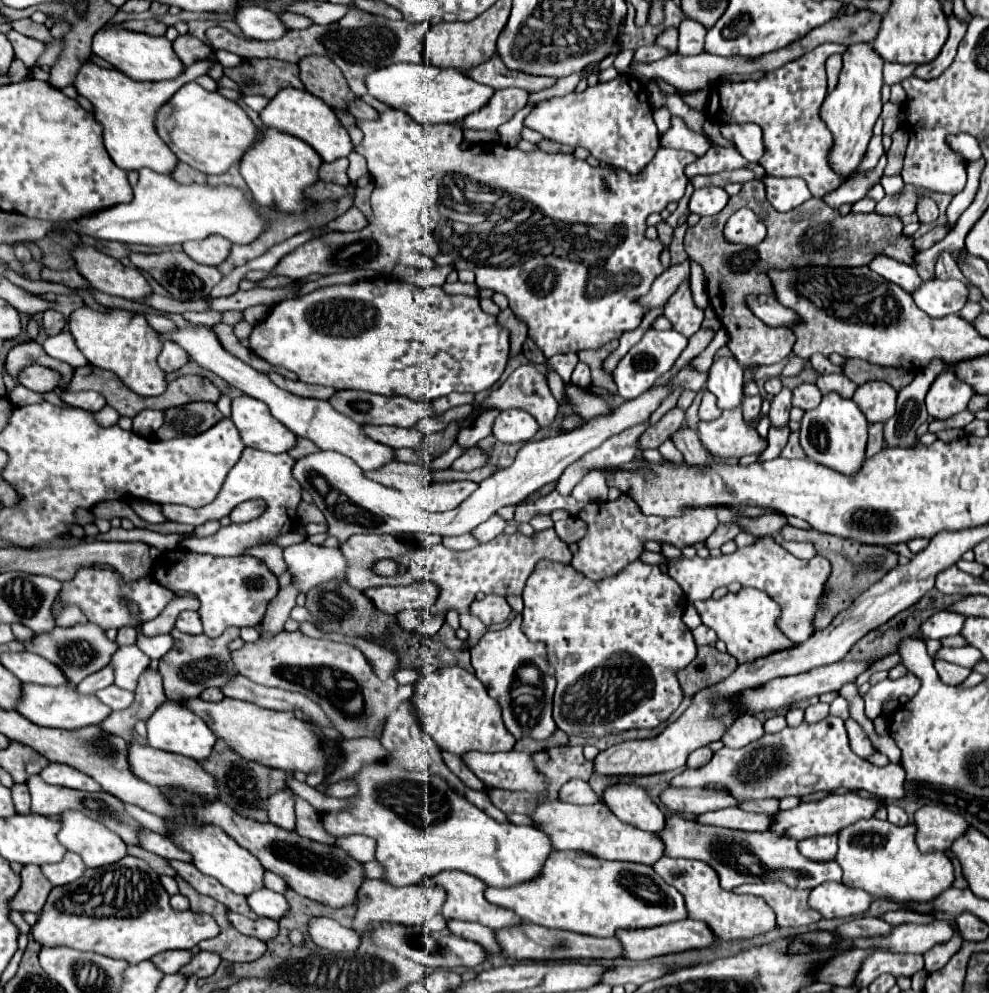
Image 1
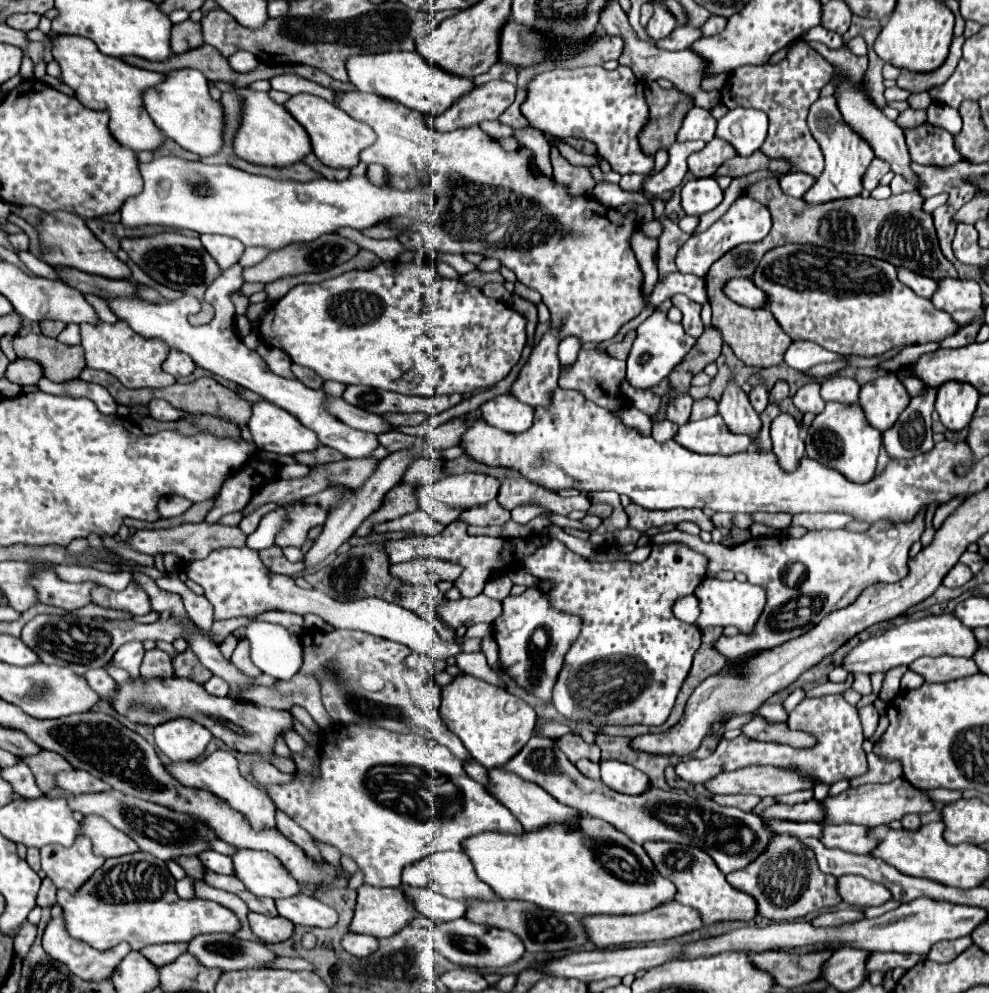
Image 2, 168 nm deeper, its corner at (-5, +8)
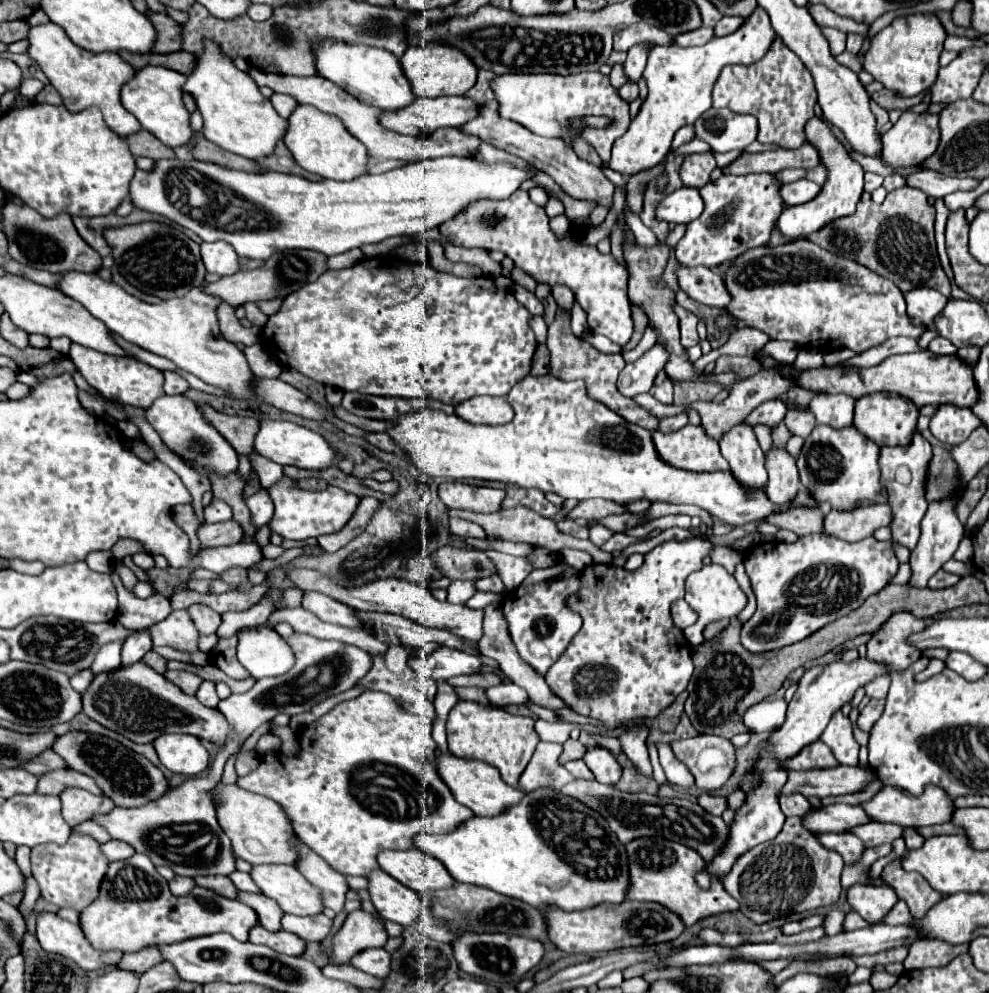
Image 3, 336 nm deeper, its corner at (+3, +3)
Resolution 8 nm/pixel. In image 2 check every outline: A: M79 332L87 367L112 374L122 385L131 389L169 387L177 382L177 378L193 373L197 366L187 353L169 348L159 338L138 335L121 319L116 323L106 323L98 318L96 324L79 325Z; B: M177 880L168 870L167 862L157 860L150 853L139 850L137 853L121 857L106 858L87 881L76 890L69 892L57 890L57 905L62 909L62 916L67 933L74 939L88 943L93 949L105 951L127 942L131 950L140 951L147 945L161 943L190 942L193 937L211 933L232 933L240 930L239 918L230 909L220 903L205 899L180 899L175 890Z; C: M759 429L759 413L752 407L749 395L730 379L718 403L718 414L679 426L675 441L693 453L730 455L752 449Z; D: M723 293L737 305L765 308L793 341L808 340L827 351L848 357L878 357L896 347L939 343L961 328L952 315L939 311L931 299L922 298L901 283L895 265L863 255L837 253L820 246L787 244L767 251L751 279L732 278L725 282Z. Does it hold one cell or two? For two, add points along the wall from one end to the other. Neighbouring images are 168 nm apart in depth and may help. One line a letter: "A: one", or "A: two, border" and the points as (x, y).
A: two, border (170, 348), (167, 357), (163, 361), (162, 368), (176, 378)
B: one
C: two, border (718, 413), (722, 421), (731, 430), (746, 433), (753, 440)
D: two, border (752, 278), (751, 280), (765, 296), (765, 307)

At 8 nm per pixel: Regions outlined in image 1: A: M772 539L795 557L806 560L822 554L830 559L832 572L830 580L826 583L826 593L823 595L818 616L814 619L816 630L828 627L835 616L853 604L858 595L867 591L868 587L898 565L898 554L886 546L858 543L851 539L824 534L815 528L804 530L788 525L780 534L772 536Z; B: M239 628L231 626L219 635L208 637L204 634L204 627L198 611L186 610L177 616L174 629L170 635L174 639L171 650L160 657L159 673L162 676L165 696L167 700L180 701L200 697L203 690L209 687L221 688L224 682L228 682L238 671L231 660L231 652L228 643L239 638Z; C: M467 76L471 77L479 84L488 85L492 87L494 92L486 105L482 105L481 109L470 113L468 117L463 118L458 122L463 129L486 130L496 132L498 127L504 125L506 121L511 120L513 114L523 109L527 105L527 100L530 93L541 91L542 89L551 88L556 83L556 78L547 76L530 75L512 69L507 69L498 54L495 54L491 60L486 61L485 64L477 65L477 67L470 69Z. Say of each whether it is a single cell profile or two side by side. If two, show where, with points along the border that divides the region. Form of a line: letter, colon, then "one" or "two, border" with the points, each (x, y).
A: two, border (780, 533), (787, 541), (810, 542), (817, 554)
B: two, border (174, 628), (176, 627), (191, 634), (203, 634)
C: two, border (494, 90), (506, 87), (519, 87), (528, 94)

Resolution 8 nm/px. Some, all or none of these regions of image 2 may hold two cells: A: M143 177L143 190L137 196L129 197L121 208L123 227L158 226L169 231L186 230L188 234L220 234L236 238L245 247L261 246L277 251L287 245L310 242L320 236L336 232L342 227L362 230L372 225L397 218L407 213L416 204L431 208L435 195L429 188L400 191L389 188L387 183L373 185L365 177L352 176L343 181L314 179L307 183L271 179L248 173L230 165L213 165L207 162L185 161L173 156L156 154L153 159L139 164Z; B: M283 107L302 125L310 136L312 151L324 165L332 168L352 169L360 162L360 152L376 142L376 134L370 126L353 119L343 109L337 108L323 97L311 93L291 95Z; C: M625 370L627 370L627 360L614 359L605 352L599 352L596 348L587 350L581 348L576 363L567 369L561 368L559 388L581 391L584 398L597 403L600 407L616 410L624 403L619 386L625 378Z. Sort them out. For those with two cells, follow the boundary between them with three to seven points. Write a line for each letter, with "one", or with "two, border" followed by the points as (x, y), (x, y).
A: one
B: one
C: one

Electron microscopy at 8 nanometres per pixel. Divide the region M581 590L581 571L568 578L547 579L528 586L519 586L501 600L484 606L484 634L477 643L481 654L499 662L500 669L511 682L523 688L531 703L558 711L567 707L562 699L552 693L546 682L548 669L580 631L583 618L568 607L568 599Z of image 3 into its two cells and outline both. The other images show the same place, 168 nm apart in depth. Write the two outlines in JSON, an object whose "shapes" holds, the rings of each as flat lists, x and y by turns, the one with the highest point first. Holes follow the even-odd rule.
{"shapes":[[[581,571,568,578,547,579,528,586,519,586,501,599,501,609,509,625,513,645,537,673,546,675,548,669,560,658,563,652,580,631,583,618,568,607,568,599,581,590]],[[501,600,494,601,484,606,483,609,483,629,484,634,477,643,481,654,488,658,493,658,499,662,500,669,504,674,510,678,511,682,523,688,530,697,531,703,538,704,542,708,548,708,548,710,558,711,567,707,566,703,562,699,558,698,556,694,552,693,550,686,546,682,545,675,539,674,536,670,532,669,529,664,520,657,520,653,513,645,513,640,509,634,509,625,505,621,501,609]]]}

